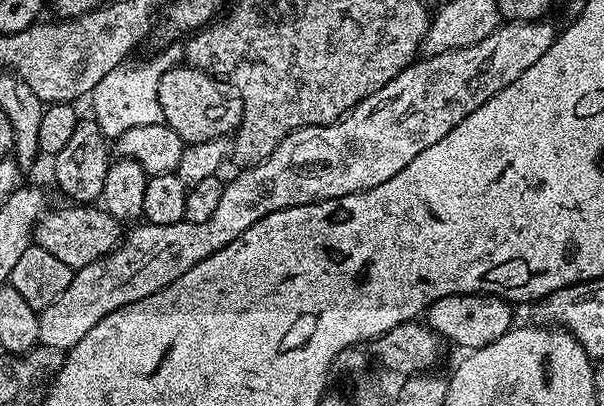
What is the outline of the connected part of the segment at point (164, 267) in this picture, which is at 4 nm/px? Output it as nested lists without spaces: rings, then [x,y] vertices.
[[[547,19],[509,21],[500,24],[487,38],[483,38],[480,42],[473,43],[471,46],[462,46],[460,49],[445,51],[441,54],[427,55],[423,57],[424,61],[419,61],[420,59],[412,60],[411,64],[403,72],[397,74],[389,83],[385,83],[385,87],[381,87],[381,91],[373,91],[361,103],[354,105],[346,117],[340,117],[339,120],[334,121],[331,125],[310,125],[304,129],[293,131],[275,148],[273,155],[269,155],[269,159],[265,159],[256,165],[240,168],[235,181],[230,182],[228,180],[224,184],[221,191],[221,199],[213,210],[213,215],[209,215],[209,219],[205,219],[205,223],[189,223],[181,220],[168,225],[139,223],[134,227],[128,228],[131,230],[128,233],[126,230],[122,234],[119,244],[111,252],[85,267],[74,270],[69,287],[65,287],[62,295],[57,299],[53,299],[53,303],[49,303],[49,307],[45,307],[39,313],[39,345],[48,345],[54,349],[62,349],[64,351],[77,347],[77,343],[81,343],[81,339],[85,339],[85,335],[89,335],[89,331],[93,331],[93,327],[97,327],[97,323],[101,323],[101,319],[105,319],[105,315],[109,315],[118,309],[123,309],[126,305],[137,303],[165,287],[169,287],[169,283],[181,279],[181,275],[185,275],[185,271],[189,271],[189,267],[197,267],[197,263],[201,263],[201,259],[209,259],[209,255],[221,251],[226,245],[233,243],[233,239],[237,239],[237,235],[241,235],[246,229],[253,227],[253,223],[257,223],[257,219],[265,219],[265,215],[273,215],[273,211],[281,211],[289,207],[301,207],[302,205],[317,203],[325,199],[337,199],[345,195],[369,191],[373,187],[378,187],[381,183],[385,183],[385,179],[393,179],[393,175],[397,175],[401,171],[401,167],[405,167],[410,161],[417,159],[417,155],[421,155],[421,151],[425,151],[425,147],[433,147],[433,143],[437,143],[437,139],[445,139],[445,135],[449,135],[449,131],[453,131],[453,127],[457,127],[457,123],[461,123],[461,119],[465,119],[465,115],[469,115],[472,111],[477,111],[477,107],[481,107],[481,103],[485,103],[485,99],[497,95],[497,91],[501,91],[501,87],[509,87],[509,83],[513,83],[513,79],[517,79],[517,75],[521,75],[521,71],[529,71],[529,67],[533,67],[533,63],[537,63],[537,59],[541,59],[541,55],[545,55],[545,51],[549,51],[549,47],[555,42],[557,36],[557,29],[554,29],[549,22],[550,20]]]

